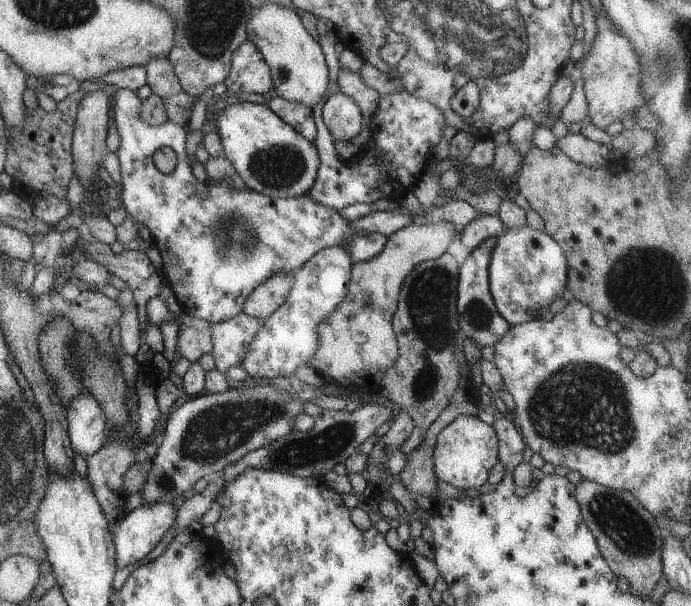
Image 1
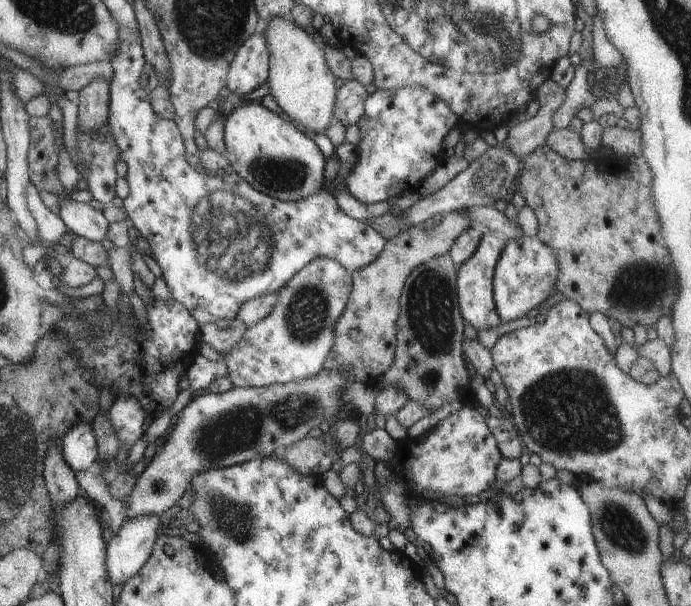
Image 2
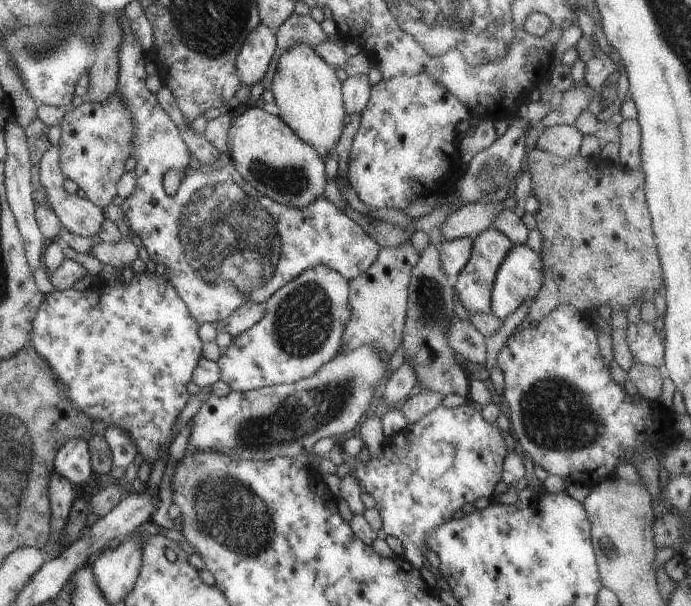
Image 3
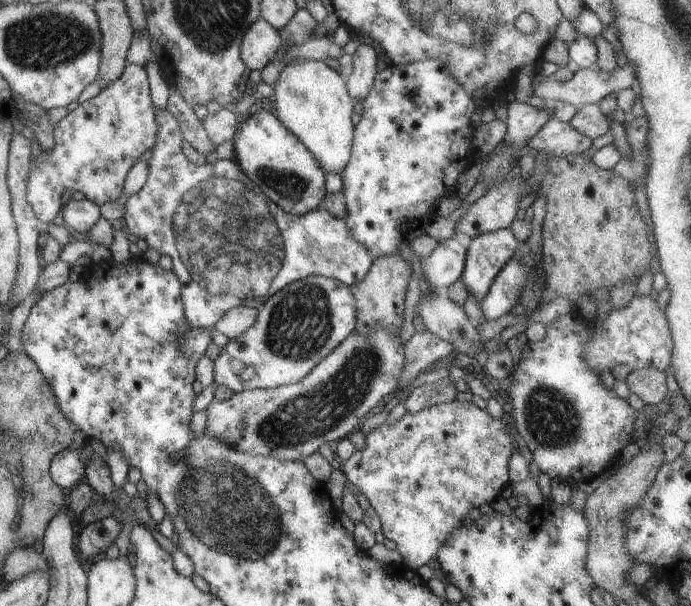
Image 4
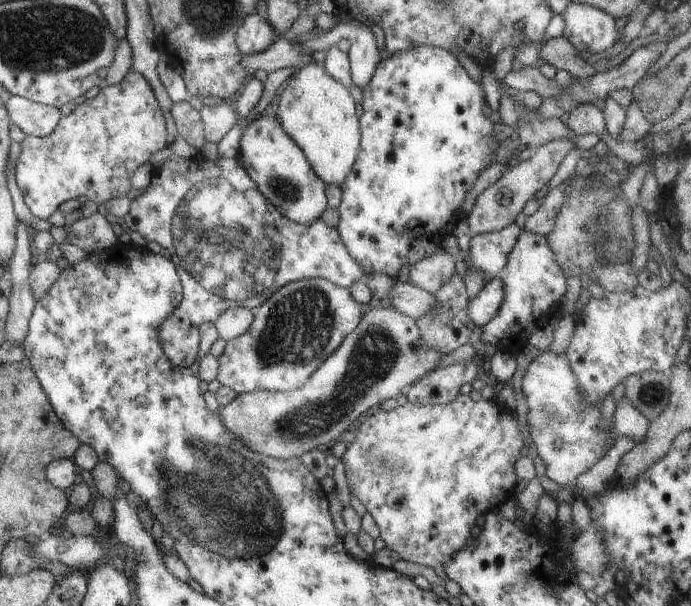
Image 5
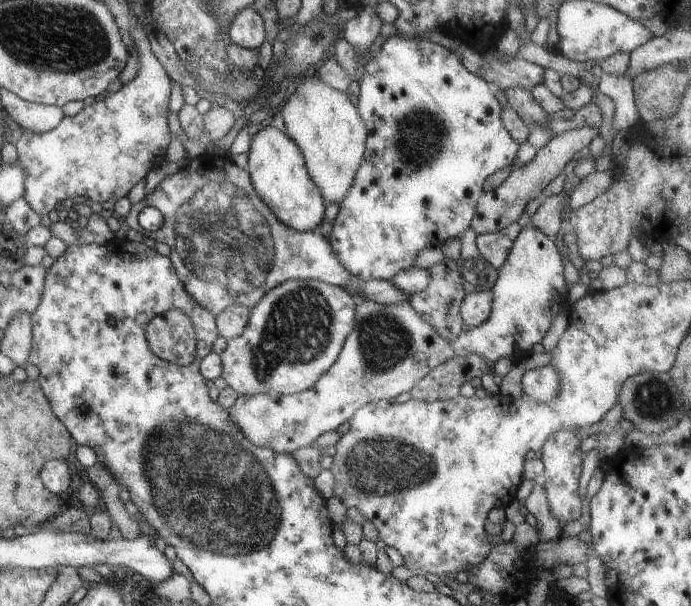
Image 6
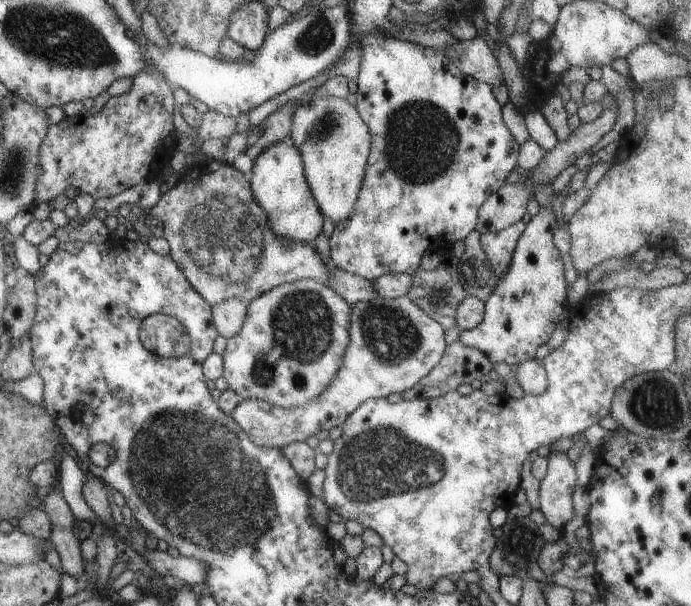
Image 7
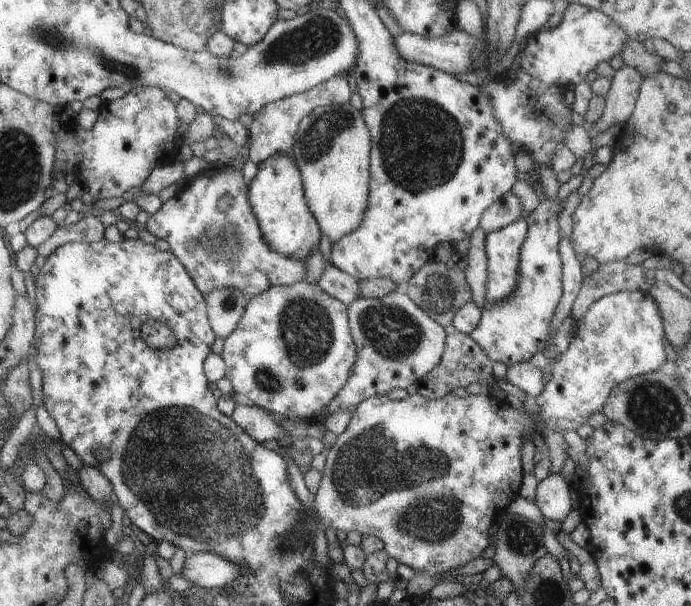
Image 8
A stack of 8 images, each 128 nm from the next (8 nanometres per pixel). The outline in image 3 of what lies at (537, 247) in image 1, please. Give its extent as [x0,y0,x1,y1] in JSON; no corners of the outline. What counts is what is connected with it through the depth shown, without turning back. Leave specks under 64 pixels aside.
[490,243,542,320]

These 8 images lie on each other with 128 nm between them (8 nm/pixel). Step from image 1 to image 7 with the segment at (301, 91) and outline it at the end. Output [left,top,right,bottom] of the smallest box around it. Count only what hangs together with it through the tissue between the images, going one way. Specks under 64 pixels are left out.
[288,98,370,224]

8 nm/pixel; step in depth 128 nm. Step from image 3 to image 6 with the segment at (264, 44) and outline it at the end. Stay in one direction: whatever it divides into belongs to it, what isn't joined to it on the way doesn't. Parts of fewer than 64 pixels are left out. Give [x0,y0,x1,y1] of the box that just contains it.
[227,5,265,49]

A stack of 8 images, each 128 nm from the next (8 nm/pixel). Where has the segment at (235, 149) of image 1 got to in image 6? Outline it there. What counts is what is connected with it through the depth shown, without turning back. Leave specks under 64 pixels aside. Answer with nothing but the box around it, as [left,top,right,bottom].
[247,126,325,232]

